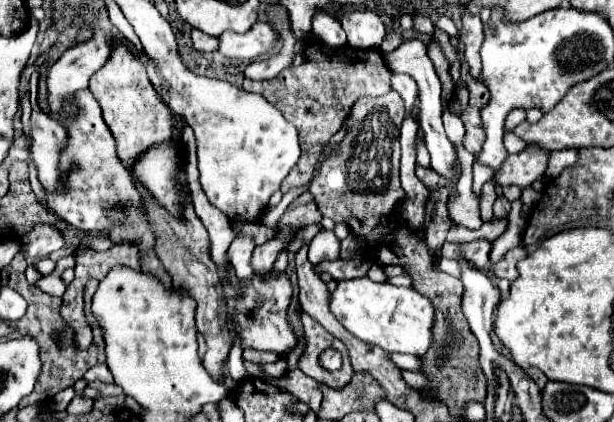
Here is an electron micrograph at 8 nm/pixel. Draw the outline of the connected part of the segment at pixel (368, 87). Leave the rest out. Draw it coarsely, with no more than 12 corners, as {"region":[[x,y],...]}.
{"region":[[311,44],[305,62],[243,90],[279,108],[301,158],[281,192],[315,162],[361,96],[385,96],[377,50]]}

